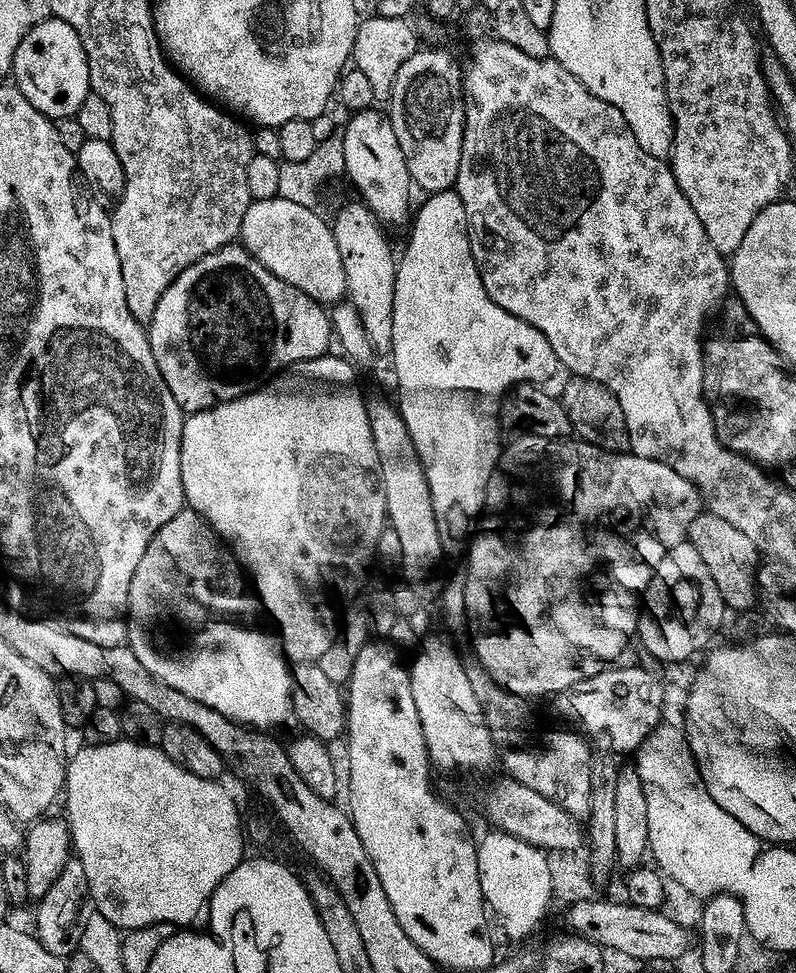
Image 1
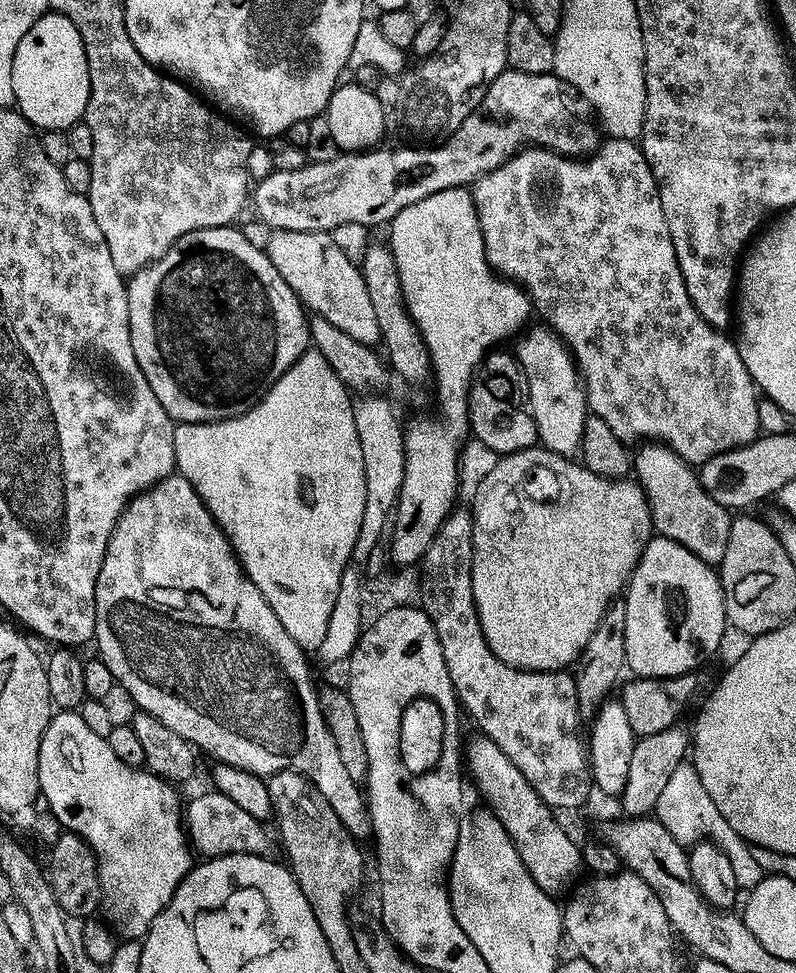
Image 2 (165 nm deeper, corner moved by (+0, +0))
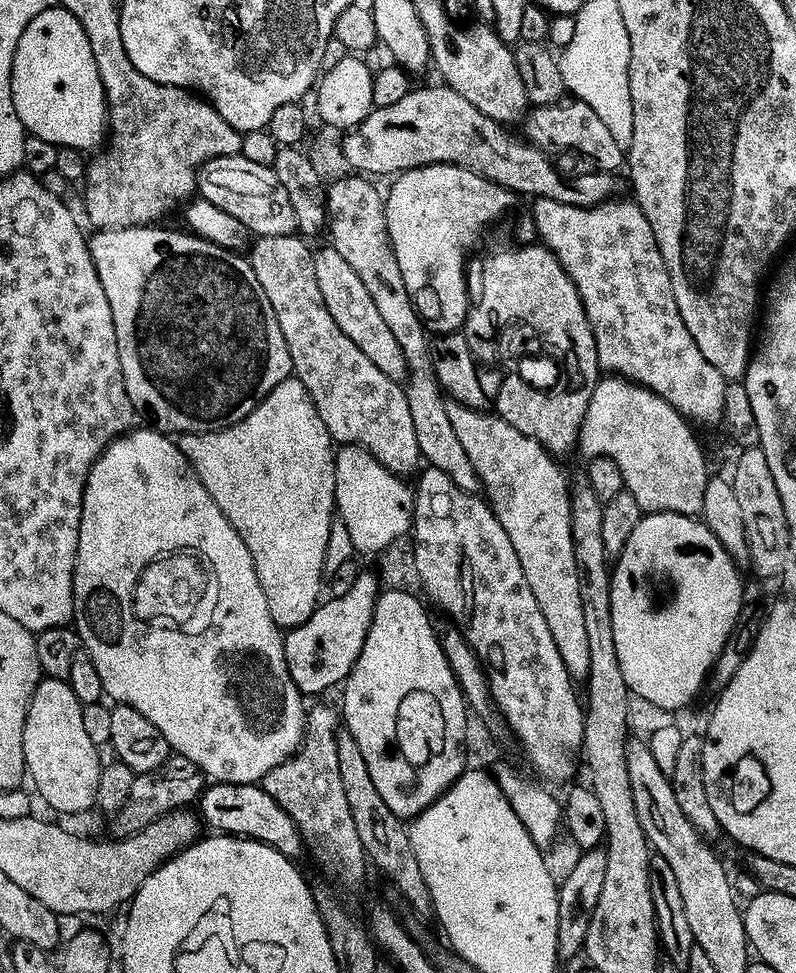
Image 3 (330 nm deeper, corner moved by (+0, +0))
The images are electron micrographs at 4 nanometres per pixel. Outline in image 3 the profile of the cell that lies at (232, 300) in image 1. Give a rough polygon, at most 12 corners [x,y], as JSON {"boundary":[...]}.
{"boundary":[[164,226],[88,249],[137,413],[245,420],[293,375],[247,255]]}

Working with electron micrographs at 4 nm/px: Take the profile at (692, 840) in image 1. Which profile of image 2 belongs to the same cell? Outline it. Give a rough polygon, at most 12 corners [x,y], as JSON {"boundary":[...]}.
{"boundary":[[695,764],[674,770],[654,816],[682,845],[710,838],[741,890],[766,873],[702,786]]}

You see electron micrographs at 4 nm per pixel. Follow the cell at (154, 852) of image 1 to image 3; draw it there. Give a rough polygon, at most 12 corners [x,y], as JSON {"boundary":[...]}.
{"boundary":[[41,679],[22,730],[56,812],[95,805],[101,749],[67,680]]}

